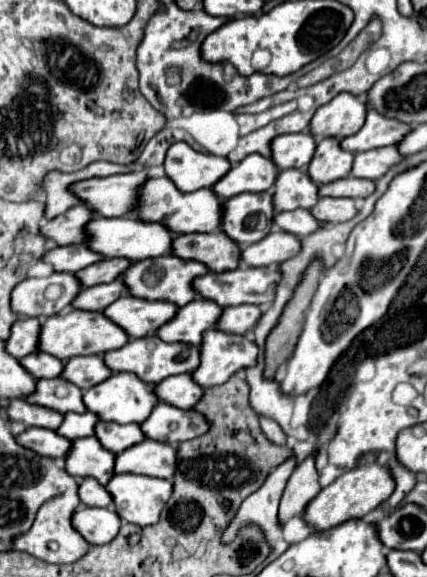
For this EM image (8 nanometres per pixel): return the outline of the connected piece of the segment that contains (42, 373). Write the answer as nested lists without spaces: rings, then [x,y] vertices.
[[[35,352],[19,360],[21,366],[33,376],[33,378],[57,378],[63,370],[63,362],[51,354]]]

